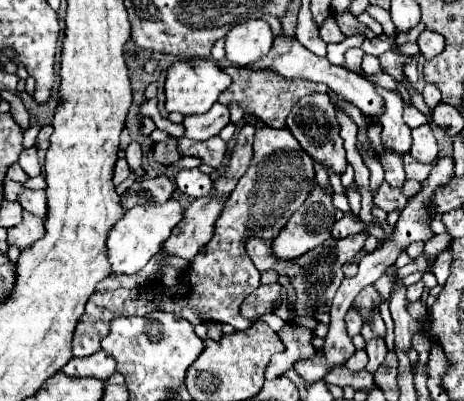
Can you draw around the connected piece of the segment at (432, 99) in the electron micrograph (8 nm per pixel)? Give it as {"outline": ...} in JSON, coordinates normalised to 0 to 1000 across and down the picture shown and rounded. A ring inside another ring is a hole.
{"outline":[[[918,207],[918,217],[909,222],[909,237],[914,237],[914,252],[918,252],[918,262],[927,272],[935,272],[948,257],[948,247],[953,247],[953,237],[944,232],[944,217],[931,212],[931,207]]]}

